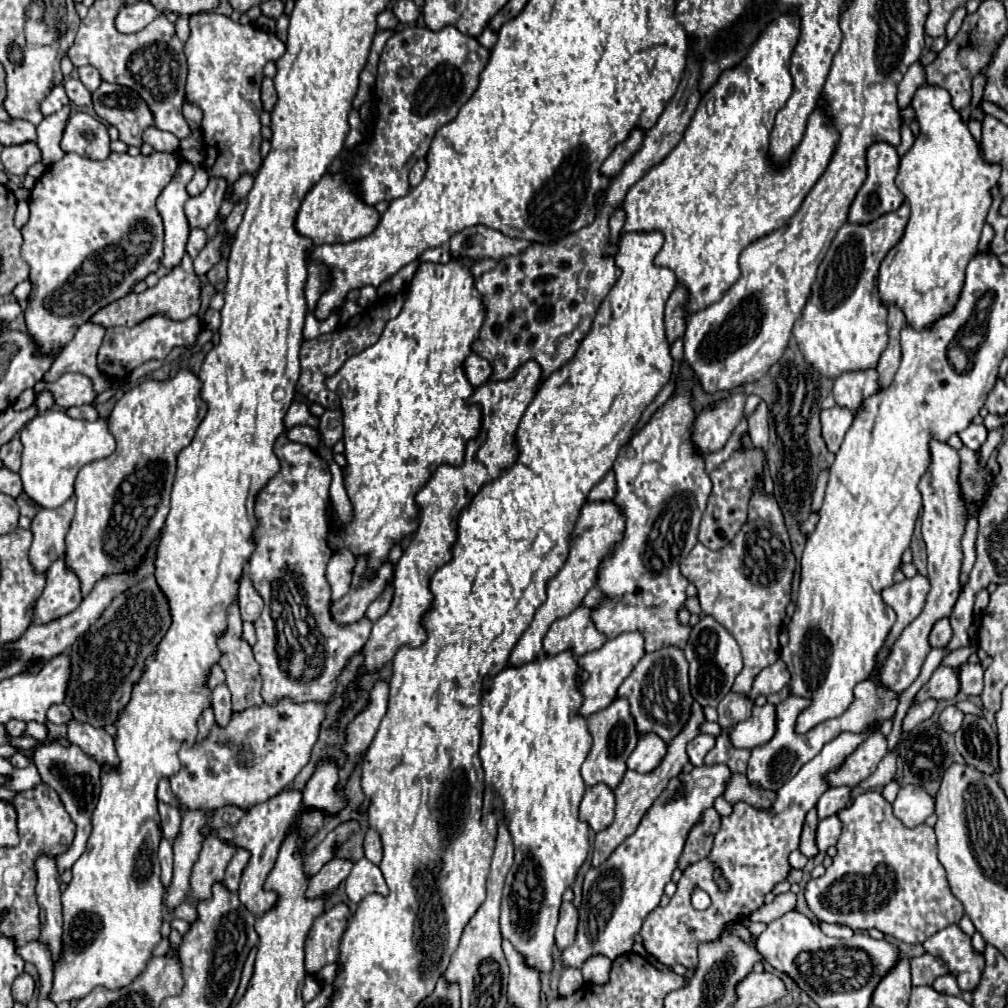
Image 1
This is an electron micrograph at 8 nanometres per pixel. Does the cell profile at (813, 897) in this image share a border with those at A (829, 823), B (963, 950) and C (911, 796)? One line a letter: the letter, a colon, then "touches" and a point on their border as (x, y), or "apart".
A: touches (841, 828)
B: touches (938, 931)
C: touches (901, 821)

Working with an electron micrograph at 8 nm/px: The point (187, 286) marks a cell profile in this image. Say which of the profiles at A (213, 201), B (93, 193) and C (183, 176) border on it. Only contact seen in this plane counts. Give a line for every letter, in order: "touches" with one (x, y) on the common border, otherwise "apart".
A: apart
B: touches (109, 303)
C: touches (179, 263)

